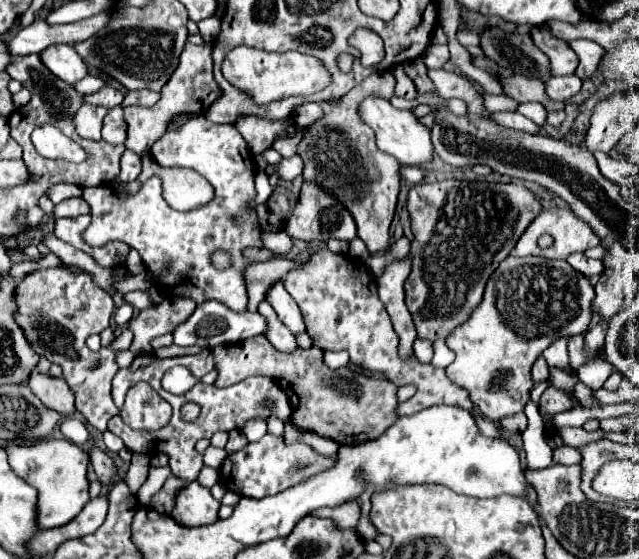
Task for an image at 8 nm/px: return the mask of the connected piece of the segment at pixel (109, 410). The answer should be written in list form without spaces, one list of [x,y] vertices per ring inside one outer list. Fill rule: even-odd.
[[[47,268],[25,276],[17,284],[17,322],[23,328],[27,340],[37,354],[59,362],[63,368],[63,380],[75,394],[75,408],[87,418],[91,426],[105,432],[111,416],[119,414],[119,408],[111,398],[111,380],[119,366],[115,362],[117,352],[127,350],[133,334],[121,332],[109,346],[99,352],[91,352],[85,346],[87,336],[99,334],[109,326],[111,310],[115,310],[113,298],[99,288],[89,274],[71,274],[63,268]]]

